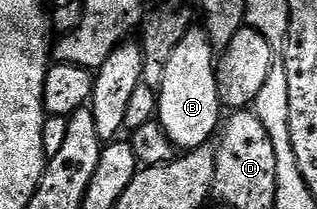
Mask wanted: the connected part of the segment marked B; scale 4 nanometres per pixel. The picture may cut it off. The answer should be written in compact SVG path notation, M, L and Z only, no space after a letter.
M191 27L185 34L185 38L181 38L177 50L173 50L169 58L169 66L165 66L165 82L158 88L157 95L159 125L173 141L176 149L202 148L210 141L207 139L211 135L212 137L216 135L221 124L217 52L212 48L211 40L202 27Z

